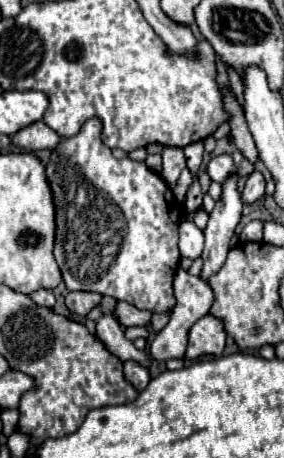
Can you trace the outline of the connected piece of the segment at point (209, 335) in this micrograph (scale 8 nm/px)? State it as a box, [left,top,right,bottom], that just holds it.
[186,314,226,358]

